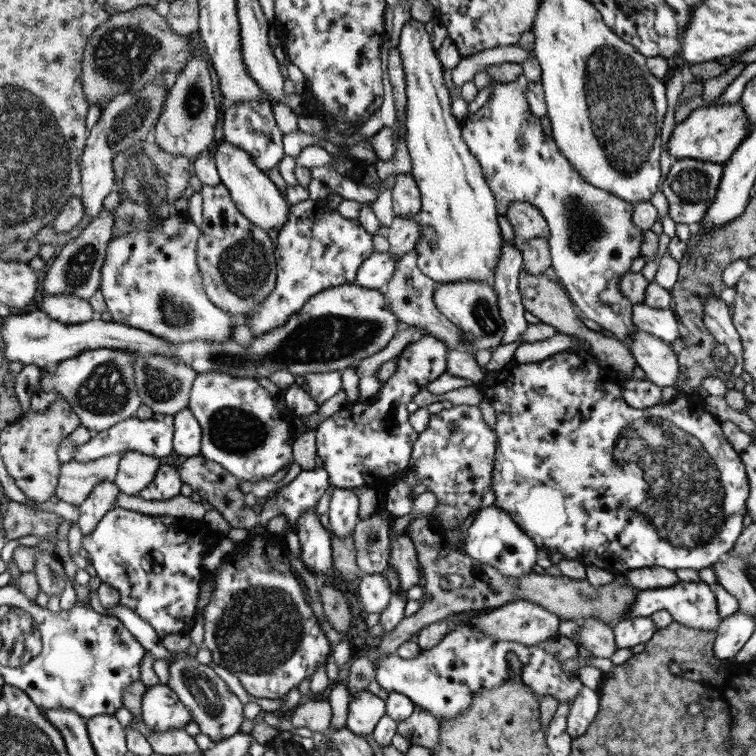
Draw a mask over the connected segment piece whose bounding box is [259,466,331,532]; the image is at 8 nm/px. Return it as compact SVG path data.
M317 466L315 470L303 470L288 486L266 498L259 522L266 527L276 515L286 514L292 530L296 532L298 518L308 510L315 510L318 500L330 486L329 475L322 466Z

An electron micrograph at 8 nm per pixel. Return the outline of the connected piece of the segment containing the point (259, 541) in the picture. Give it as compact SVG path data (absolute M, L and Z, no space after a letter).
M266 530L263 534L255 536L255 538L247 537L243 541L243 544L241 544L241 548L230 552L222 563L220 563L220 566L214 570L216 572L216 587L214 587L210 603L204 607L204 641L211 653L212 660L216 665L226 668L230 674L237 676L244 689L256 698L270 698L270 700L285 698L293 688L298 688L304 680L310 678L333 654L334 647L332 647L330 640L326 637L318 621L318 617L316 617L316 614L312 611L312 607L310 607L310 603L304 599L304 591L300 587L300 581L292 575L290 556L283 534L271 534L270 531Z

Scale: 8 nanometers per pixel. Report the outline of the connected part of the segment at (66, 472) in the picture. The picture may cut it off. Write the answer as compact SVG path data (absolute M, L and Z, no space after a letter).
M122 451L89 462L80 463L71 459L62 463L55 495L59 500L78 507L98 483L115 480L124 454Z

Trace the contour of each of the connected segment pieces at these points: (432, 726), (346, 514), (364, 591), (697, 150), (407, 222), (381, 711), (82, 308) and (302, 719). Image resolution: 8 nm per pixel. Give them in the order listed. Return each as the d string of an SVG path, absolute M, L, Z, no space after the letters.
M414 704L414 712L406 720L397 723L397 732L402 734L410 745L428 747L431 751L438 746L440 738L439 720Z
M336 487L330 494L329 522L331 534L338 539L350 537L359 522L359 498L346 487Z
M363 574L358 596L366 614L382 614L392 598L392 590L384 574Z
M740 102L698 107L683 122L675 124L666 153L671 161L694 158L702 162L723 164L732 156L738 145L742 144L749 132L750 122Z
M394 216L386 233L390 243L389 253L394 260L400 260L404 254L415 249L415 244L420 240L420 224L416 216L412 218Z
M369 691L350 697L346 727L358 736L372 734L386 712L386 702Z
M48 294L42 300L42 311L52 320L68 325L76 325L97 317L88 300L82 300L74 294Z
M312 698L306 703L292 710L290 720L293 726L308 728L314 732L324 732L330 726L332 709L330 703L324 698Z

